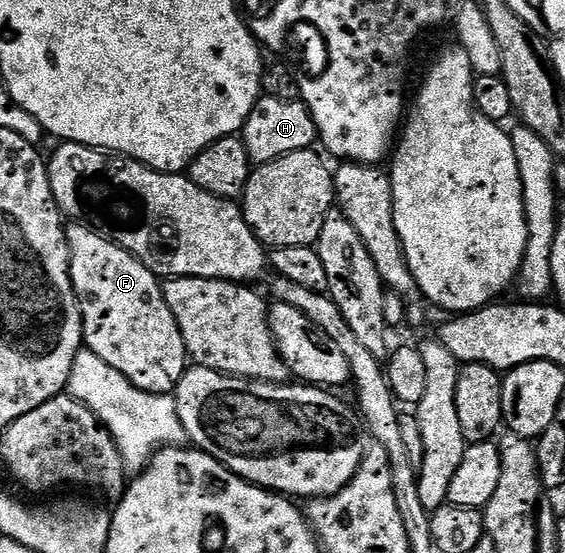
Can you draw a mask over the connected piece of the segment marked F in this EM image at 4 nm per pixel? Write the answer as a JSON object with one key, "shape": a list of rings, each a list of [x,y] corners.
{"shape":[[[70,224],[67,236],[73,290],[81,304],[84,348],[99,355],[103,363],[111,363],[111,367],[115,367],[115,371],[119,371],[119,375],[126,377],[137,389],[148,393],[172,394],[177,384],[186,376],[187,354],[179,323],[175,315],[171,315],[171,307],[167,307],[167,299],[161,290],[162,282],[138,257],[132,257],[122,245],[108,237],[102,237],[86,224]]]}

